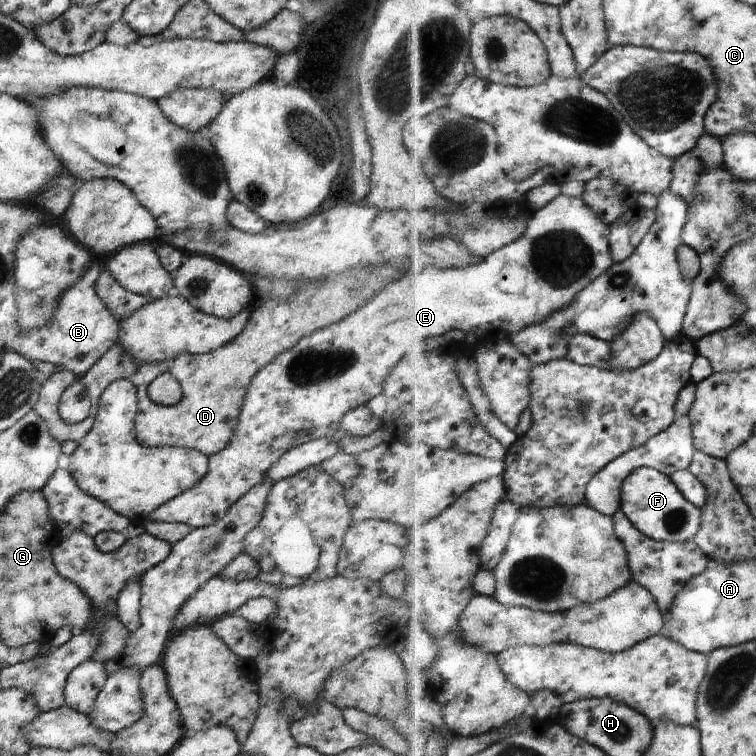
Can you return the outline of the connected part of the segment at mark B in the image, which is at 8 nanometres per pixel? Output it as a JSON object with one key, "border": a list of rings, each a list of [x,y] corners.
{"border":[[[94,258],[93,264],[81,278],[61,295],[56,313],[47,326],[26,333],[20,332],[20,349],[17,353],[30,361],[41,360],[52,363],[55,367],[63,366],[66,371],[71,371],[78,377],[99,362],[117,342],[119,332],[119,321],[95,292],[95,283],[102,270],[102,261]]]}

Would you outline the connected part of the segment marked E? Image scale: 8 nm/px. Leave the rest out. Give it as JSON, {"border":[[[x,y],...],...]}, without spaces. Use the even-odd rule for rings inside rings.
{"border":[[[562,194],[556,198],[554,202],[548,204],[545,208],[538,211],[532,211],[530,218],[530,226],[523,238],[520,238],[512,245],[506,246],[504,249],[498,250],[480,265],[473,265],[469,268],[458,269],[440,269],[436,266],[427,265],[420,267],[414,266],[409,269],[404,276],[398,280],[389,283],[375,298],[372,298],[365,306],[357,309],[356,312],[344,318],[342,322],[329,325],[328,327],[319,329],[317,332],[310,334],[308,337],[302,338],[291,350],[282,352],[277,355],[265,368],[262,368],[254,376],[254,379],[249,383],[244,403],[242,404],[240,415],[237,420],[236,433],[232,436],[228,446],[221,452],[211,455],[209,457],[209,470],[207,474],[198,482],[191,490],[180,494],[180,497],[174,498],[166,502],[163,506],[156,508],[152,514],[147,517],[148,521],[155,521],[160,523],[177,523],[187,525],[190,529],[200,529],[216,523],[218,520],[224,518],[228,510],[238,501],[246,492],[249,492],[254,486],[260,485],[260,482],[265,480],[267,471],[288,451],[296,446],[308,443],[309,441],[327,437],[334,438],[340,432],[339,426],[341,424],[344,414],[355,410],[360,406],[378,406],[383,392],[383,385],[385,379],[390,375],[394,366],[409,352],[426,352],[427,348],[438,344],[444,338],[446,332],[451,330],[461,329],[466,333],[470,331],[480,331],[482,334],[490,334],[493,331],[501,331],[508,334],[511,338],[512,334],[520,333],[522,330],[528,329],[528,326],[533,326],[537,323],[547,321],[555,313],[561,309],[571,305],[579,294],[582,293],[588,286],[592,285],[598,278],[601,278],[605,273],[608,273],[612,266],[615,266],[615,259],[612,257],[611,250],[611,226],[608,225],[602,218],[596,215],[596,212],[579,197],[570,197]]]}

